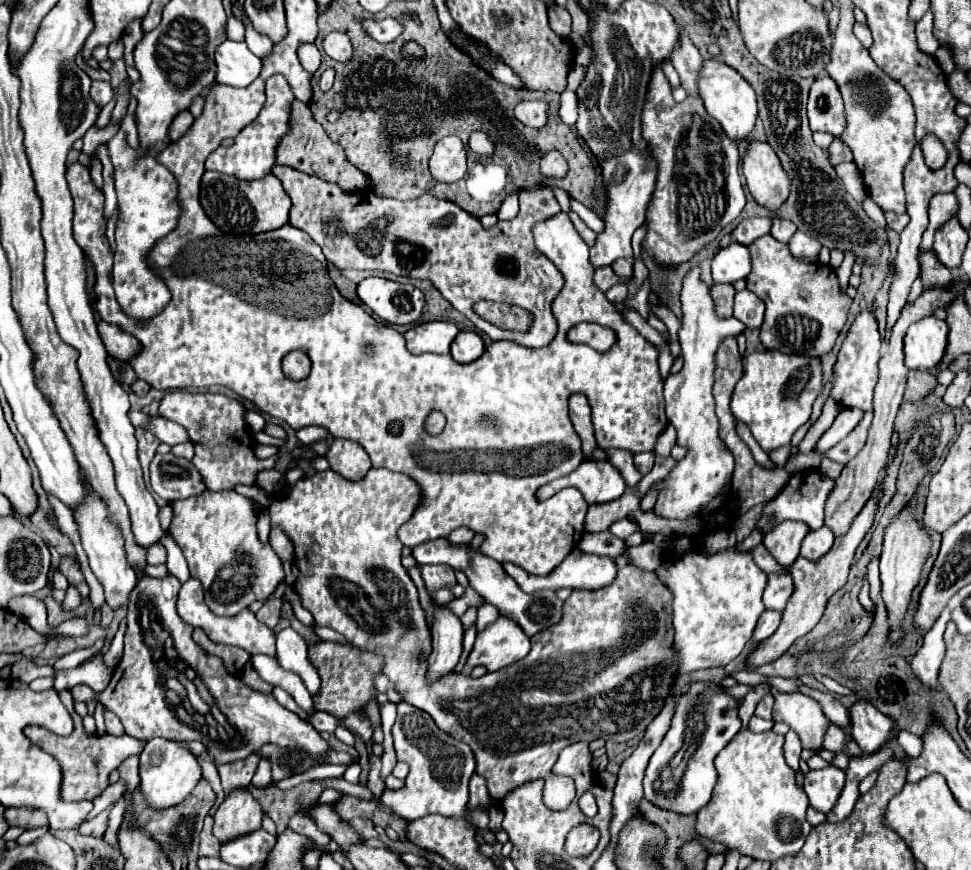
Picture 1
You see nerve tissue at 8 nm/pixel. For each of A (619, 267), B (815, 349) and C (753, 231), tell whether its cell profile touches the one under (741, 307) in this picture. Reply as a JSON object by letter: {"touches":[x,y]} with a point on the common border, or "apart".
{"A":"apart","B":{"touches":[762,302]},"C":"apart"}

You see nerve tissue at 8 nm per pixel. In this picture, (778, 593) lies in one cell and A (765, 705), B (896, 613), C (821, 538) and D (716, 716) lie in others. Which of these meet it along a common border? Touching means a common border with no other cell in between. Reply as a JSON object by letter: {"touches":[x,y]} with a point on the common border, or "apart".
{"A":"apart","B":"apart","C":"apart","D":"apart"}

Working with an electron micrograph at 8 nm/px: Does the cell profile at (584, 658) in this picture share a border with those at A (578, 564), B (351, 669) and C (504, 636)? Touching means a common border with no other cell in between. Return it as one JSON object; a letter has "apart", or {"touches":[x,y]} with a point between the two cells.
{"A":{"touches":[597,588]},"B":{"touches":[370,652]},"C":{"touches":[515,660]}}

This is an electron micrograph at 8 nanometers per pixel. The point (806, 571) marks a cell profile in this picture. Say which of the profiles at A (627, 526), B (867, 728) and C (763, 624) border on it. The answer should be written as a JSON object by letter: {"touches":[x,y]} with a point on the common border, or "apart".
{"A":"apart","B":"apart","C":{"touches":[774,631]}}

